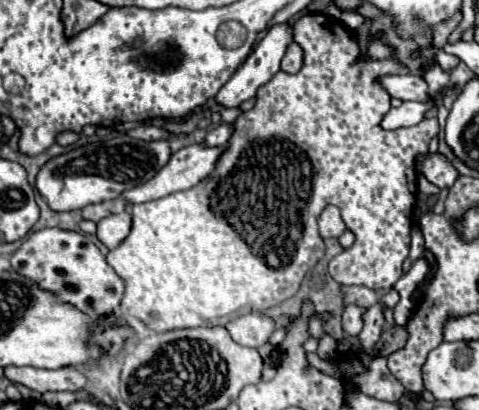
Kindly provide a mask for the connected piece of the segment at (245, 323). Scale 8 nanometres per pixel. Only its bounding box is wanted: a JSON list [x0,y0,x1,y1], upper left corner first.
[226,313,274,347]

